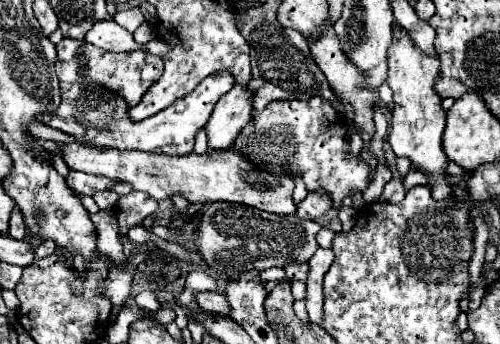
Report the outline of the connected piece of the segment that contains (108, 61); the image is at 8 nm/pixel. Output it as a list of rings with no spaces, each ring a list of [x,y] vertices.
[[[85,43],[81,47],[79,61],[81,61],[81,81],[87,87],[99,87],[103,93],[111,91],[113,95],[123,97],[129,107],[135,107],[145,95],[145,91],[163,75],[163,59],[143,49],[113,53],[113,51],[105,51],[95,45]]]

